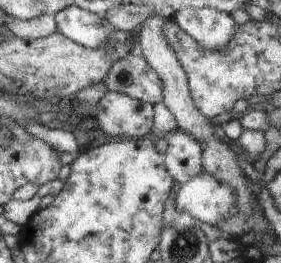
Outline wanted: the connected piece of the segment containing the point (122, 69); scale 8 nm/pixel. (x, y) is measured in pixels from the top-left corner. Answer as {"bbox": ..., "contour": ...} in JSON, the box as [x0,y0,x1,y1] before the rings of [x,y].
{"bbox":[105,51,165,103],"contour":[[[141,51],[133,52],[114,64],[105,81],[107,91],[129,95],[151,103],[165,103],[165,85]]]}

